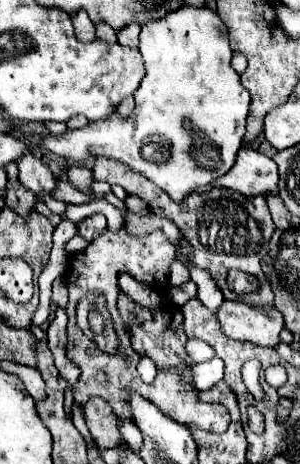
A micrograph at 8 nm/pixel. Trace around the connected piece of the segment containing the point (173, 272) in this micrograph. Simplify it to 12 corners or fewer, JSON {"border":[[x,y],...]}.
{"border":[[178,260],[170,264],[170,284],[182,286],[190,280]]}

